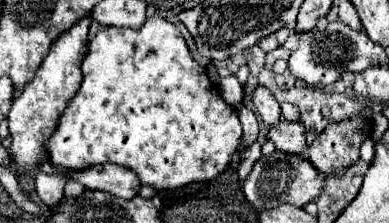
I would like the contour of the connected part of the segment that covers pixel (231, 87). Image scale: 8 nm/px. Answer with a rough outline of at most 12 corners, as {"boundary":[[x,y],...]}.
{"boundary":[[235,74],[219,78],[219,92],[233,108],[243,102],[243,86]]}

